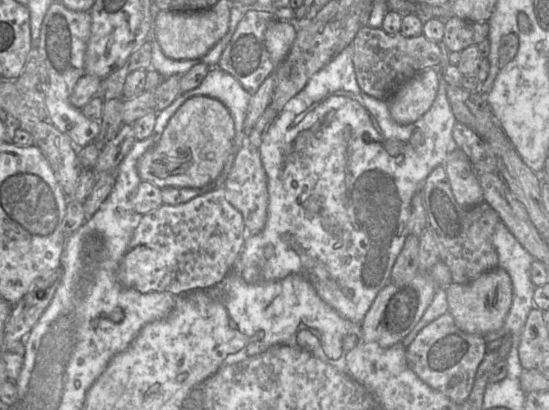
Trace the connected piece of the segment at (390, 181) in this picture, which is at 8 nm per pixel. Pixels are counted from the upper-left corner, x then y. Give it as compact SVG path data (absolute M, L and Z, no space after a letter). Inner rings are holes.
M352 44L346 46L340 53L338 53L333 59L331 59L321 70L316 72L309 79L309 81L307 82L305 87L285 104L282 111L278 114L278 116L276 117L274 122L269 127L269 129L268 129L268 131L267 131L267 133L263 139L263 142L262 142L261 146L259 147L260 157L261 157L262 165L263 165L264 170L265 170L266 175L267 175L267 183L268 183L269 203L268 203L267 221L266 221L265 227L263 228L263 230L260 233L247 235L246 240L244 242L243 249L239 255L239 258L237 259L235 266L233 267L233 273L240 276L244 281L246 281L248 283L256 283L256 282L260 282L260 281L266 281L266 282L277 281L277 280L282 280L282 279L284 279L290 275L301 276L301 277L305 278L307 281L309 281L312 284L312 286L315 288L315 290L318 293L318 295L320 296L320 298L326 304L328 304L330 307L332 307L336 312L338 312L341 316L343 316L344 318L346 318L346 319L348 319L354 323L357 323L357 324L361 324L363 322L368 310L370 309L373 301L375 300L377 294L379 293L379 291L382 290L388 283L391 282L390 278L391 278L391 271L392 271L393 265L394 265L399 253L401 252L401 250L403 248L403 245L404 245L404 242L405 242L407 235L409 234L409 221L410 221L410 215L411 215L412 197L414 196L414 194L416 192L418 192L419 190L422 190L423 184L424 184L426 178L428 177L428 175L431 173L431 171L433 169L435 169L437 166L444 164L448 153L454 147L453 138L452 138L452 131L453 131L453 127L457 121L454 117L454 114L452 112L451 106L450 106L448 98L447 98L446 88L447 88L448 84L446 83L446 81L444 80L444 78L441 75L442 69L445 66L449 65L449 61L448 61L449 51L448 51L446 46L439 46L439 48L440 48L440 51L442 54L442 59L439 63L439 68L436 68L437 70L439 70L439 88L438 88L437 95L436 95L432 105L431 105L431 107L429 108L429 110L422 117L420 117L417 121L415 121L414 123L410 123L407 125L400 125L400 124L396 123L392 119L392 117L389 113L387 101L382 101L382 100L376 99L372 96L365 94L361 90L361 88L359 87L359 85L357 83L356 75L355 75L355 71L354 71L353 45ZM415 128L420 129L422 131L422 134L423 134L423 142L419 145L412 144L410 141L411 134Z

